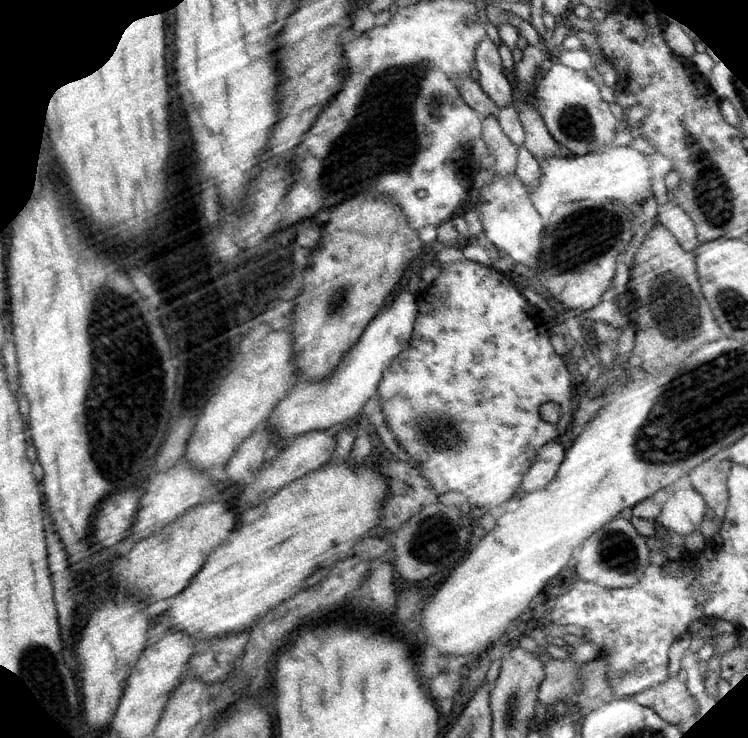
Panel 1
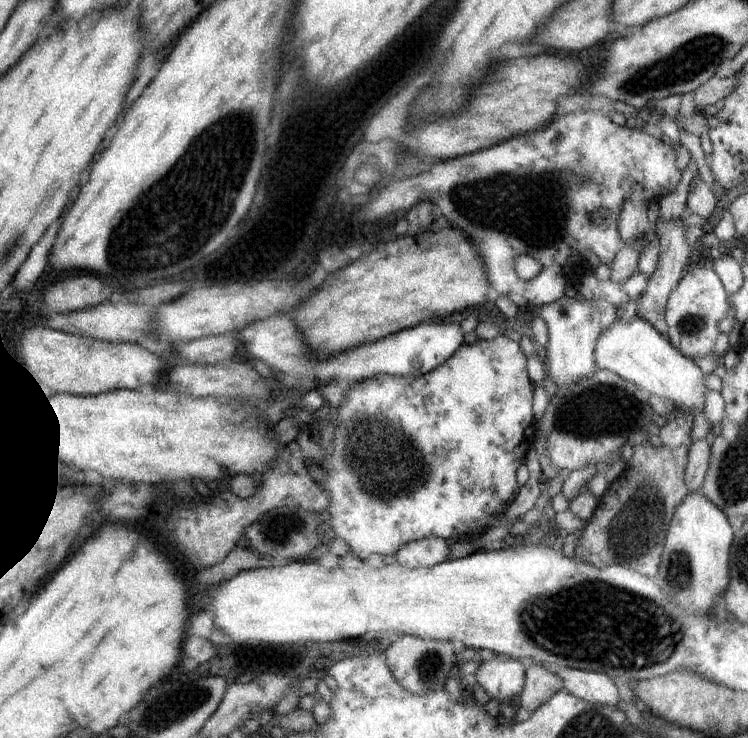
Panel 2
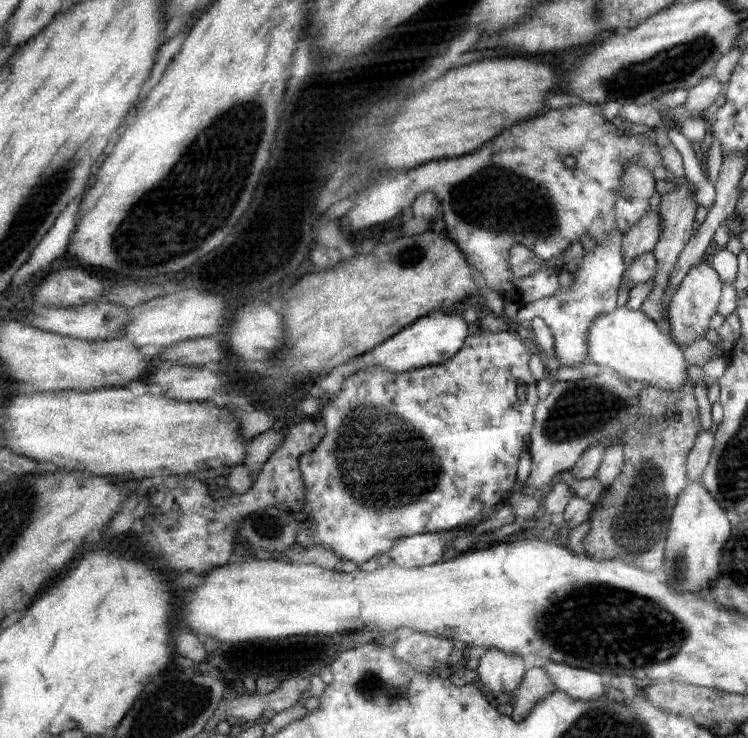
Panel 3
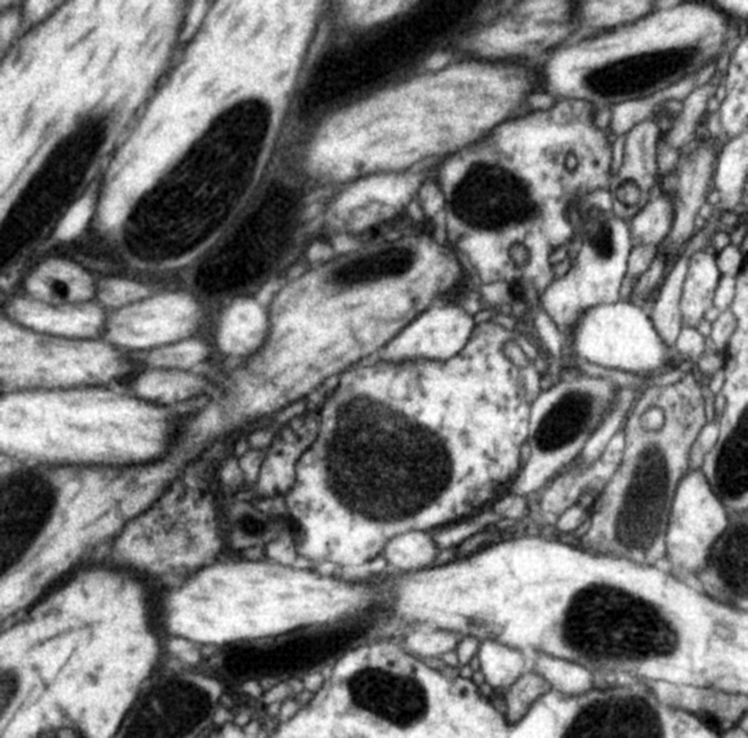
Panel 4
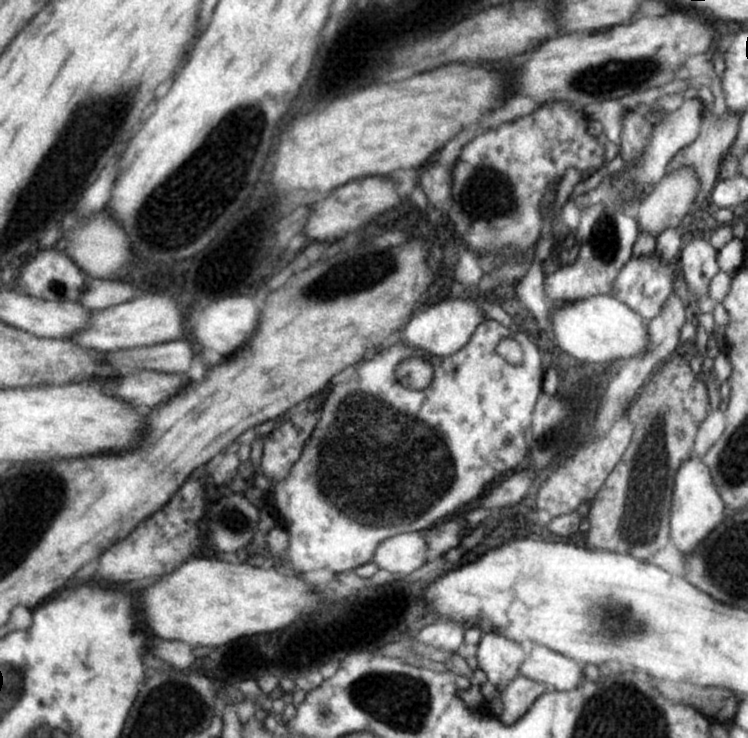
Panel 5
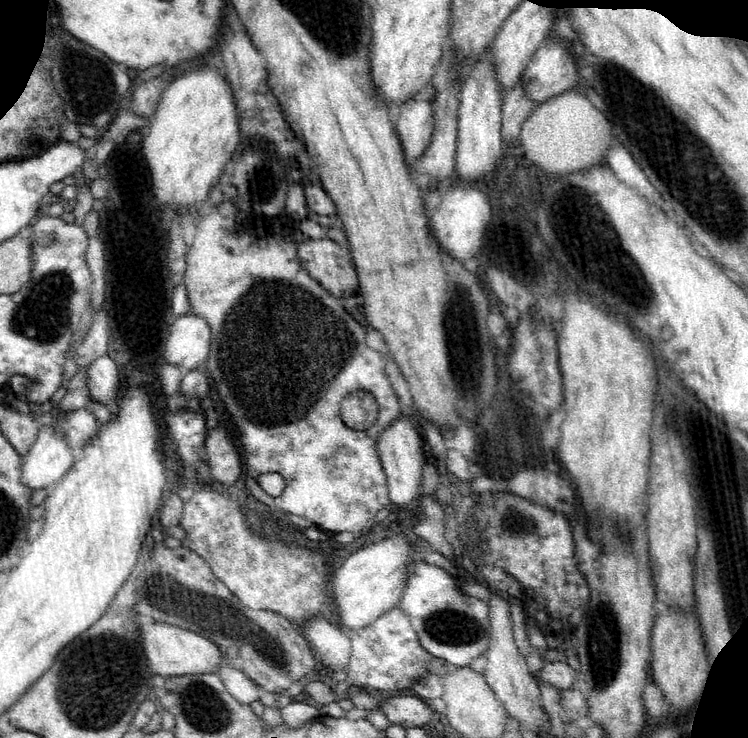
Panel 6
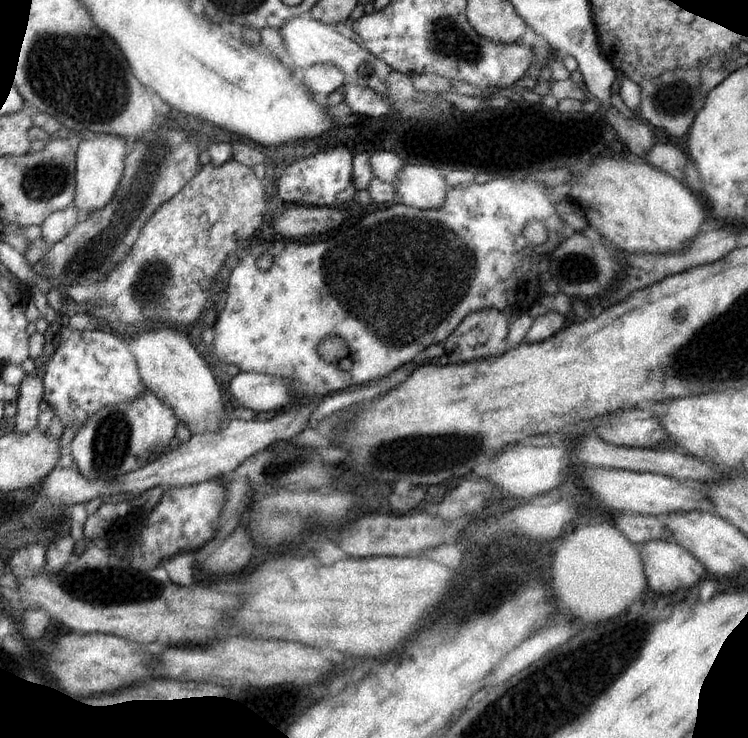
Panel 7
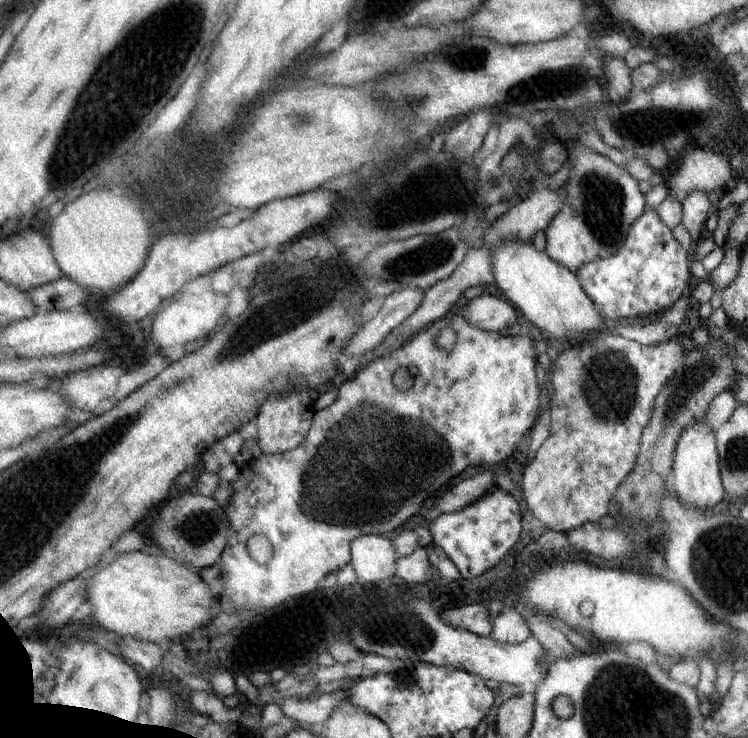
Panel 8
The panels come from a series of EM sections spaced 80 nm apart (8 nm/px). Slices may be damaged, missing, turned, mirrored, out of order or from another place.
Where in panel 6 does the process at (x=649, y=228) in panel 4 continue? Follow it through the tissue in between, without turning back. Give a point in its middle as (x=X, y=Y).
(x=472, y=707)

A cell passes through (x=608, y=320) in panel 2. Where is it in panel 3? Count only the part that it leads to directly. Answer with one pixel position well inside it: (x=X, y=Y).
(x=595, y=285)

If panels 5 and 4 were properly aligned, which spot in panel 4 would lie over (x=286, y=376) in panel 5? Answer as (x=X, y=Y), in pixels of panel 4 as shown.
(x=286, y=376)

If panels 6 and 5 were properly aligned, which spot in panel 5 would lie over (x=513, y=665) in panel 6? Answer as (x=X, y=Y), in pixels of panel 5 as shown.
(x=627, y=162)

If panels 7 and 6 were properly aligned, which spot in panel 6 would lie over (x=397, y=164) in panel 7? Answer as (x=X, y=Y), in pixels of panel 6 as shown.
(x=168, y=357)

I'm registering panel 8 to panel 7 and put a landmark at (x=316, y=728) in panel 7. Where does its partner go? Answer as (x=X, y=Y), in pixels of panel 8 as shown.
(x=325, y=9)

